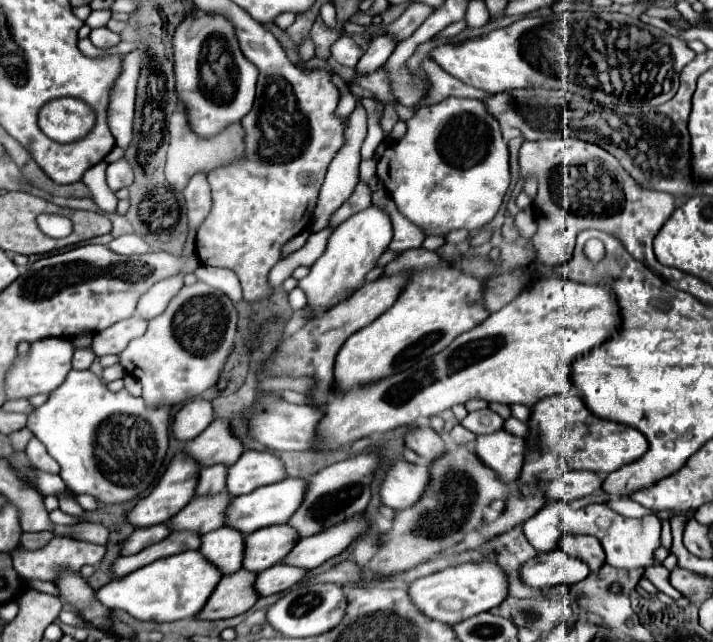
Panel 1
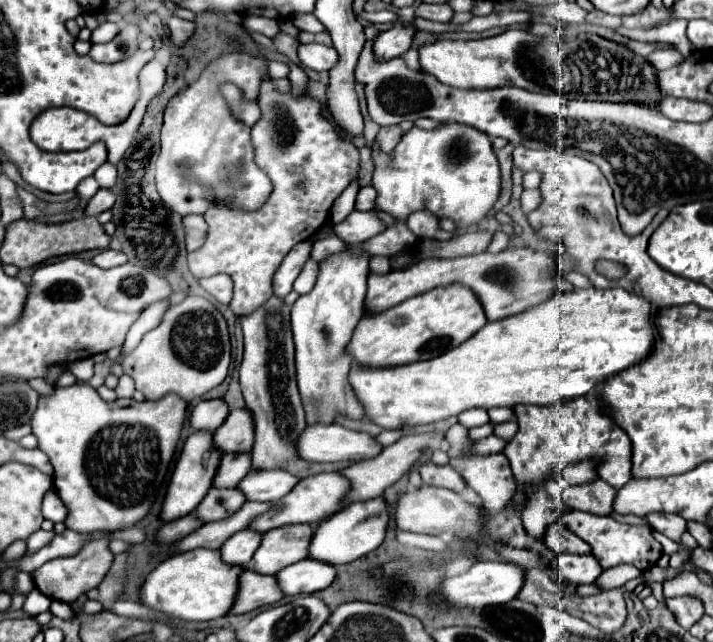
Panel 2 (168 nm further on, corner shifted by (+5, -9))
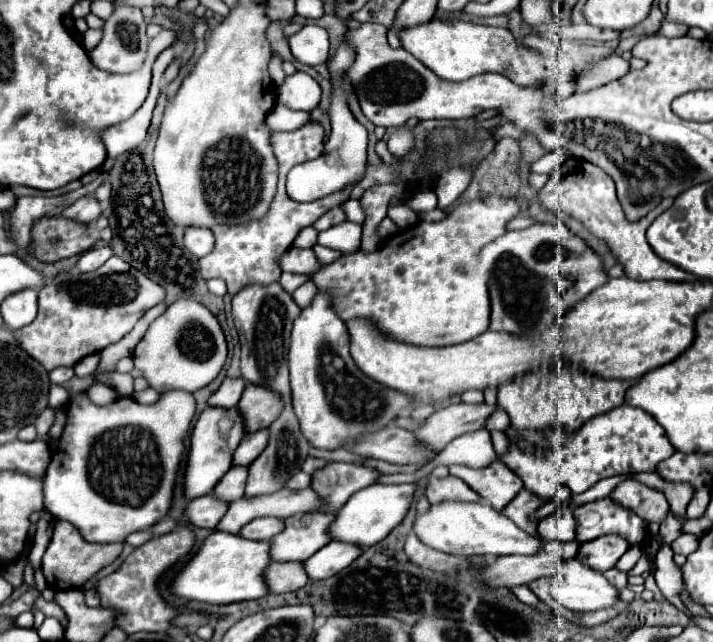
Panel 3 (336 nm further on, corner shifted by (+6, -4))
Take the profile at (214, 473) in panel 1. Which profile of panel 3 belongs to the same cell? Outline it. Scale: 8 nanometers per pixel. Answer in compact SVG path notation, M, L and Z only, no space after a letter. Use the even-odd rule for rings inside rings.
M270 429L246 433L240 447L234 453L234 465L250 465L266 449L268 437L270 437Z

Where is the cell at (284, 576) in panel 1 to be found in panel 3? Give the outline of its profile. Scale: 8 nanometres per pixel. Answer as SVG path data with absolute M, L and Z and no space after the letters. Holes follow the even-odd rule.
M330 541L320 551L316 551L308 561L304 561L304 569L310 581L318 581L324 577L336 575L340 569L346 569L356 557L362 555L360 545L344 543L344 541Z

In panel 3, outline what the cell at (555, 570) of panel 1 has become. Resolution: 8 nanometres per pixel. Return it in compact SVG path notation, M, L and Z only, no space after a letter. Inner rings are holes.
M604 535L596 541L582 543L580 559L586 567L594 571L608 571L612 569L618 559L630 549L630 543L622 535Z

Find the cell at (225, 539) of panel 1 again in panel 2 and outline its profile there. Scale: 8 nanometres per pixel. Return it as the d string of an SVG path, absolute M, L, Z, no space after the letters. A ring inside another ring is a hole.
M249 528L233 534L231 538L227 538L223 542L223 546L219 548L221 560L227 562L229 566L239 566L243 570L249 568L249 562L253 558L253 552L257 550L257 546L261 544L261 536Z

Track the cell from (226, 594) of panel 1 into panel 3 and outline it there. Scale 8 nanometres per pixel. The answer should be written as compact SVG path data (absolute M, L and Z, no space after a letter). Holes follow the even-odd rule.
M274 561L266 569L266 581L268 581L270 593L286 593L286 591L296 591L304 587L310 579L304 571L302 561L288 561L288 563Z

